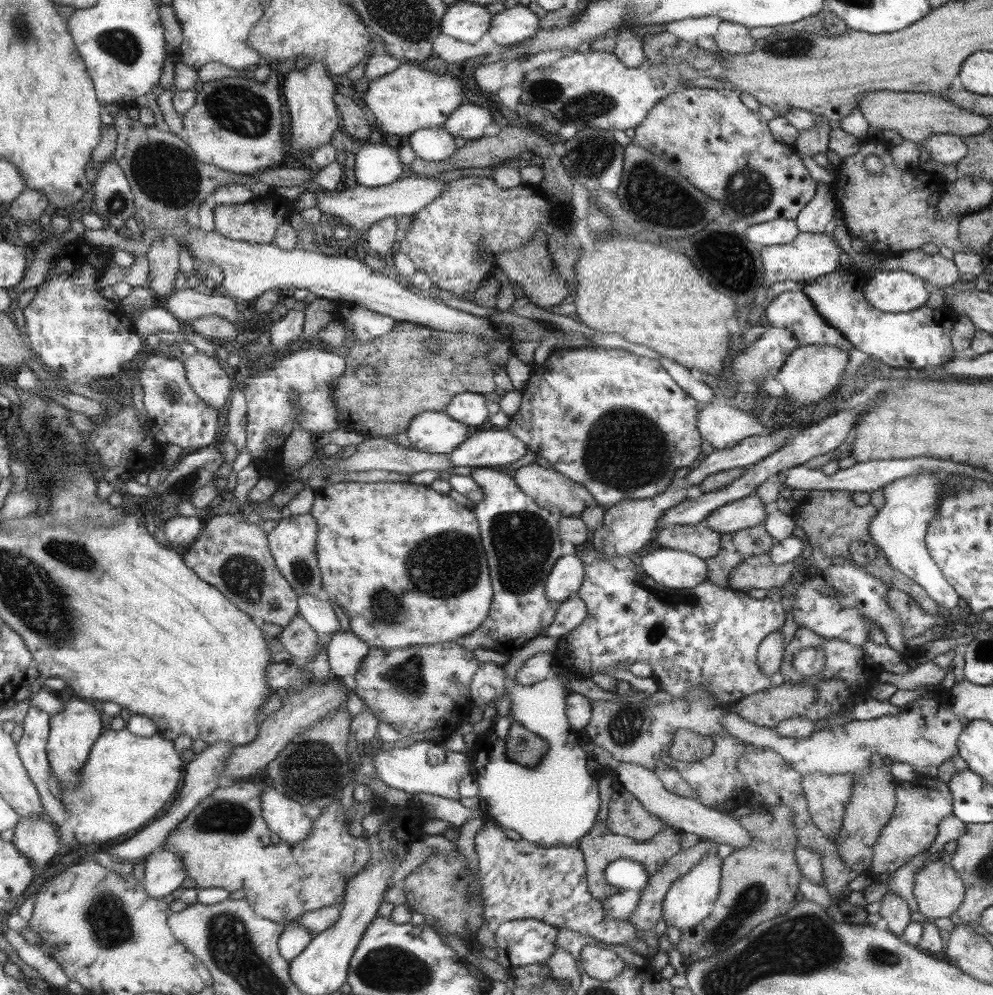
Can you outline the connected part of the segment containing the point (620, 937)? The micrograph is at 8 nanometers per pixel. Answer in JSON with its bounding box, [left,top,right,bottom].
[473,806,651,957]

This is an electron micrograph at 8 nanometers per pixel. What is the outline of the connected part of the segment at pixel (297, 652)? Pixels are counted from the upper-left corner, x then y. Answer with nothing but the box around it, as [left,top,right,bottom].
[280,614,319,666]

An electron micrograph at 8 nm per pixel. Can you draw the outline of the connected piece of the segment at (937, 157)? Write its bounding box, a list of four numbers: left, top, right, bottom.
[917,133,967,166]

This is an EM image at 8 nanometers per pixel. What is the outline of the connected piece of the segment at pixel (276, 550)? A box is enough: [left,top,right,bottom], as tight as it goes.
[267,513,322,595]

